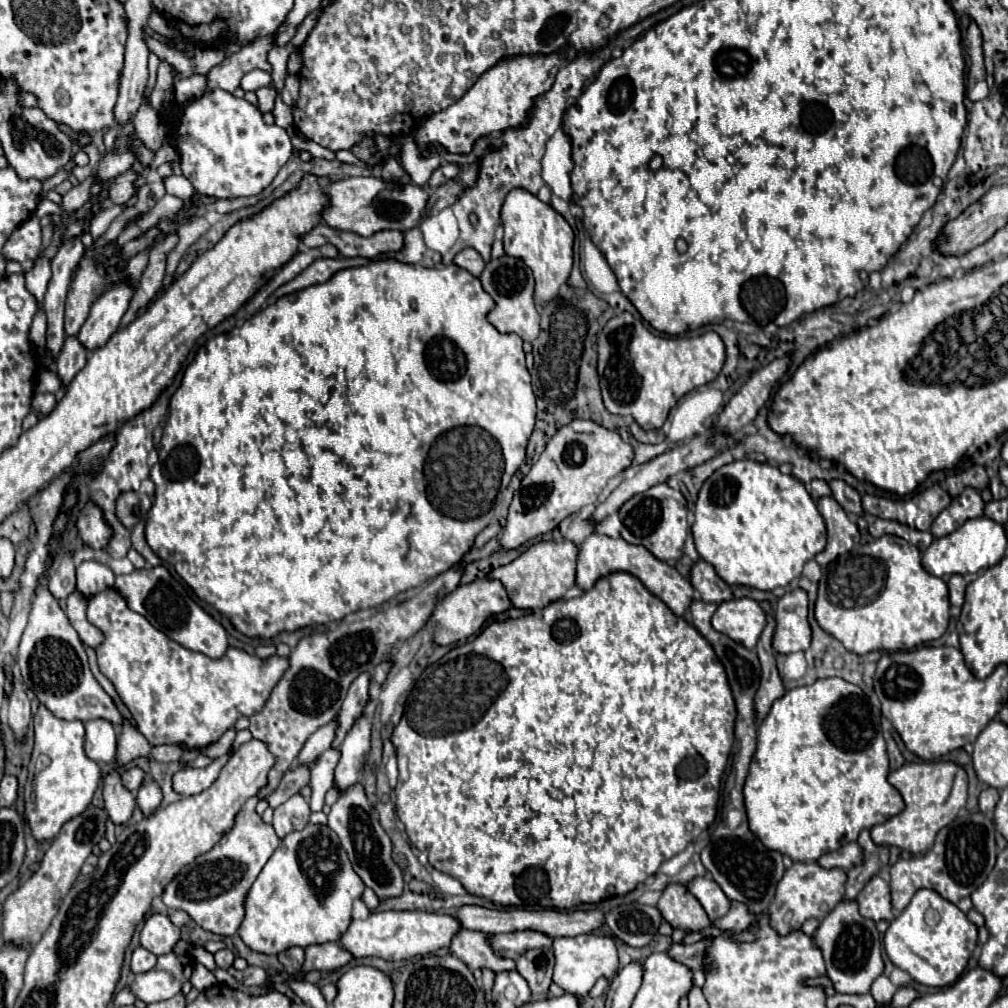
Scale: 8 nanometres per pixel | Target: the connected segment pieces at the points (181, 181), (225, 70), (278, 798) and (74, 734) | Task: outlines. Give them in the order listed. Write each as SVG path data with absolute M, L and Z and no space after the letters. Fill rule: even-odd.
M169 176L165 178L165 188L167 188L167 194L173 194L173 196L179 196L183 200L189 200L195 192L193 184L185 178L185 176Z
M275 34L255 38L253 42L243 46L241 52L227 56L219 66L215 66L211 70L211 84L233 92L237 86L240 86L243 74L257 68L271 72L267 54L273 46L275 46ZM217 74L219 74L219 78L217 78Z
M305 764L293 766L285 772L285 776L283 776L281 784L277 786L277 790L267 798L269 806L277 808L281 802L289 800L293 794L297 794L301 790L301 782L309 782L309 766L305 766Z
M39 704L35 714L35 746L29 762L29 778L25 782L23 800L25 800L25 820L31 828L31 834L37 842L53 840L65 820L79 816L93 800L93 794L99 786L99 766L87 758L83 750L85 728L81 720L61 720L53 716L47 706Z

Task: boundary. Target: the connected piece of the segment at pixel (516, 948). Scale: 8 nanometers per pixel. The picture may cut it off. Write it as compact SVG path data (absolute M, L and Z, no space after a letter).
M523 930L523 932L509 932L509 934L493 934L493 936L487 938L487 942L491 944L493 952L499 958L519 960L519 956L523 956L531 948L551 946L553 938L549 938L549 936L541 934L541 932Z

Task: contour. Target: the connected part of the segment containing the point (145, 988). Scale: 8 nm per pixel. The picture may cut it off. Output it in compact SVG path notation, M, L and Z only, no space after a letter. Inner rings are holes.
M173 952L163 954L157 958L155 968L151 968L149 972L135 974L131 992L145 1004L173 998L181 992L181 986L189 978L191 970L193 962L185 956L179 958Z

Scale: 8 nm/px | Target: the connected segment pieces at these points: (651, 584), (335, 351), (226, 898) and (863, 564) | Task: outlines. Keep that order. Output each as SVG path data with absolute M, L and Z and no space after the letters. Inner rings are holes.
M593 532L589 534L581 544L579 544L579 552L577 552L577 574L575 574L575 584L581 590L589 590L593 588L593 584L609 574L609 572L629 572L633 576L637 576L645 588L649 592L653 592L659 600L663 600L677 616L683 616L685 610L689 608L689 604L693 602L693 586L689 584L687 578L683 578L673 566L669 566L667 562L655 558L645 546L633 546L627 544L623 538L609 538L605 534Z
M387 258L387 260L375 260L367 266L341 270L333 278L329 278L325 284L313 284L295 294L277 298L277 302L259 310L243 326L235 326L229 332L219 334L213 340L207 340L203 346L199 346L193 362L185 368L185 372L181 376L181 386L175 390L175 394L169 400L169 418L167 418L167 424L163 426L163 438L157 446L159 460L151 468L151 480L155 482L155 500L153 500L153 508L149 510L145 536L147 536L147 542L153 548L153 552L157 552L161 556L161 560L167 560L169 564L173 564L177 574L193 588L193 592L201 600L209 602L219 612L229 616L233 626L251 638L273 638L275 634L285 632L285 630L291 632L291 630L299 630L299 628L313 626L313 624L337 622L351 612L357 612L363 608L375 608L375 606L399 596L401 592L419 588L419 586L427 584L431 578L435 578L437 574L453 568L463 558L463 554L471 550L475 536L491 522L491 508L497 498L497 492L501 494L501 490L505 490L511 476L517 472L517 468L525 460L525 448L527 448L529 436L535 426L535 394L531 388L531 374L525 366L523 340L517 334L501 334L487 320L487 314L493 310L493 306L495 306L495 300L491 300L491 296L483 290L481 280L457 264L447 264L443 268L423 268L419 264L405 264L405 262L397 262L395 258ZM413 298L417 300L415 310L409 306L409 302Z
M257 796L249 798L239 810L233 828L223 834L209 852L197 856L193 864L183 866L161 894L161 900L167 908L185 910L203 930L221 936L233 936L237 932L241 926L241 916L245 916L245 892L249 892L253 880L259 876L261 868L281 842L273 832L273 826L265 824L255 812L257 800Z
M881 536L825 566L815 620L849 652L895 652L941 638L949 624L949 606L947 584L925 572L921 552L899 536Z

